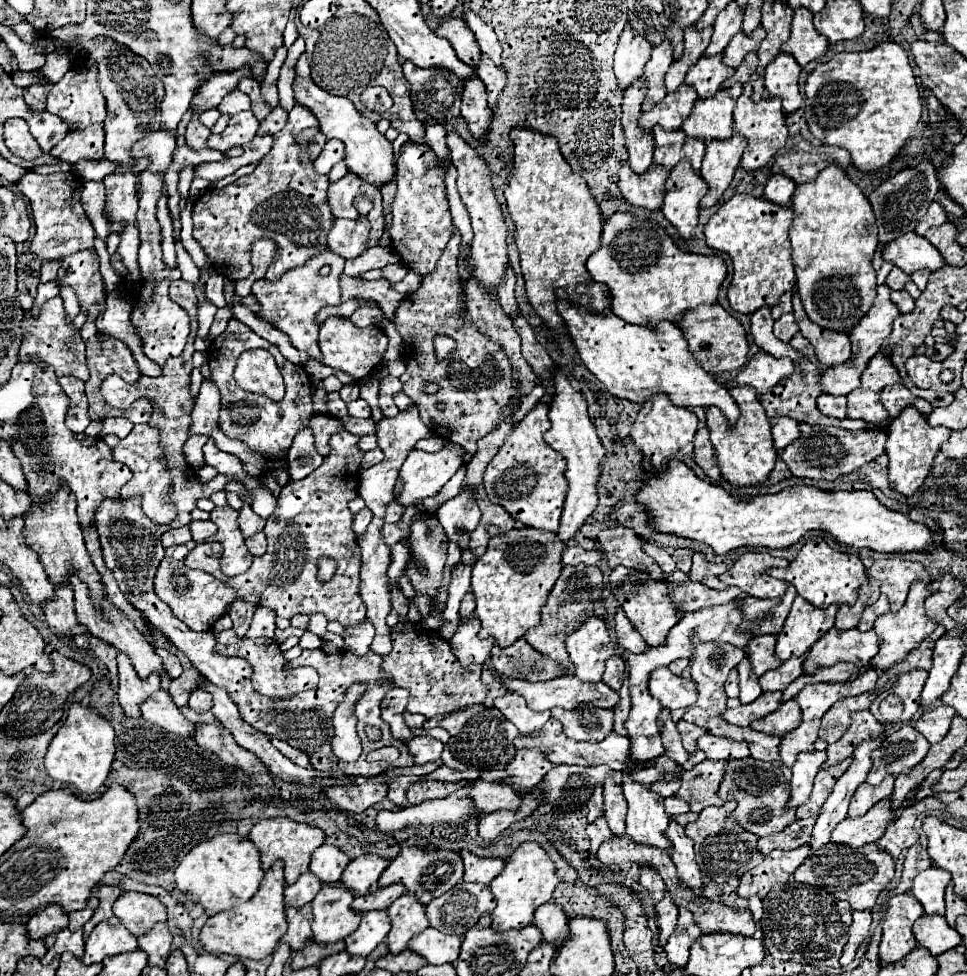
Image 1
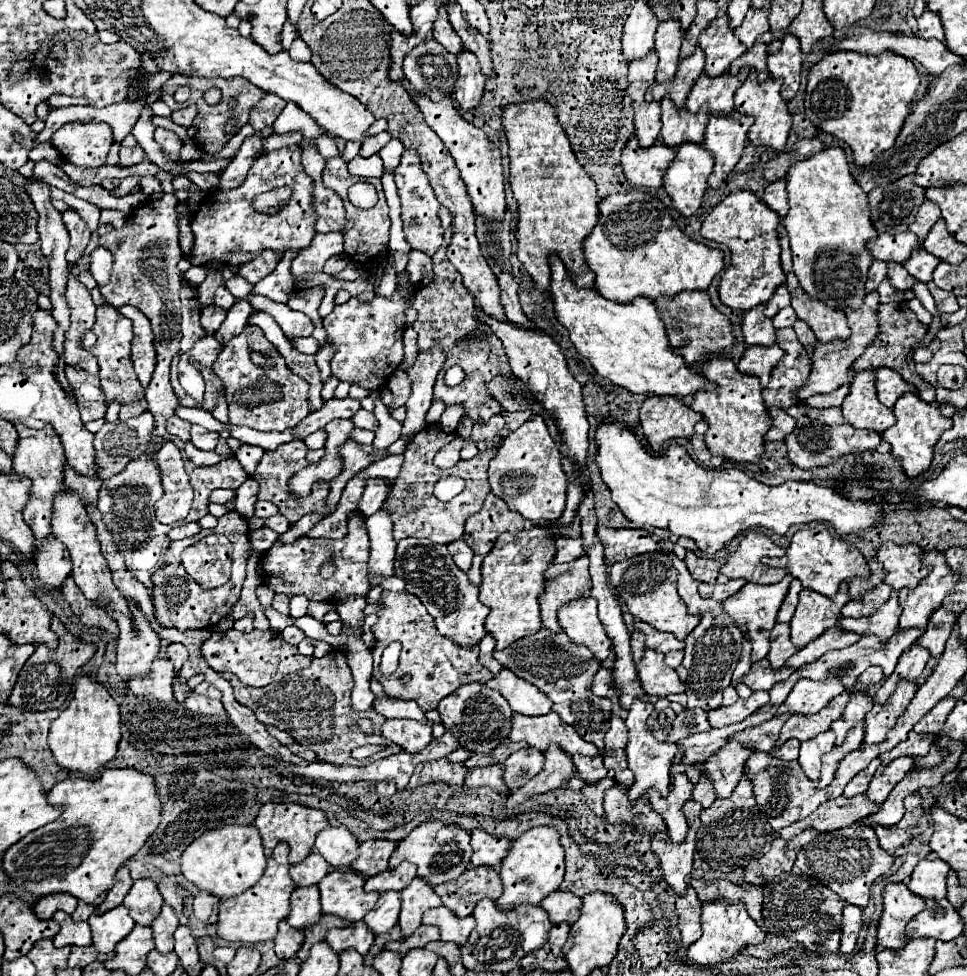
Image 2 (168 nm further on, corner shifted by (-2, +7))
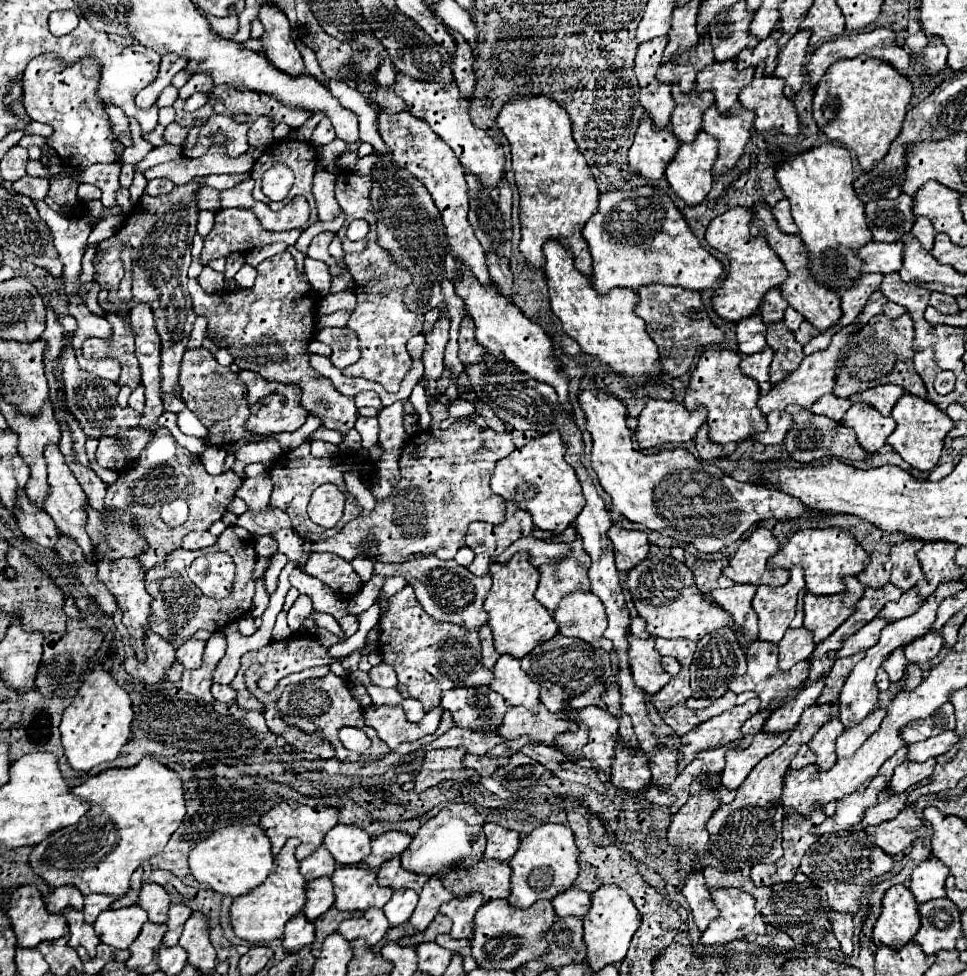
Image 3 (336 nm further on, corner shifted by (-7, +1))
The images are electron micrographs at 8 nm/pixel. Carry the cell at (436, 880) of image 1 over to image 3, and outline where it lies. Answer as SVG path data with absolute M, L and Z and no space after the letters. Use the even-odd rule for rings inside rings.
M450 803L440 809L440 813L432 819L428 819L418 833L414 835L408 849L402 853L402 867L414 873L422 873L428 877L434 877L442 871L454 869L458 863L474 865L482 859L486 837L482 831L484 817L476 811L472 803Z

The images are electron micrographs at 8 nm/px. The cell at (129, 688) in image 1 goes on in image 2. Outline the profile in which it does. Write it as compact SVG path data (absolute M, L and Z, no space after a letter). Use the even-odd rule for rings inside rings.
M129 603L131 607L131 619L127 619L127 615L111 615L119 627L119 643L117 643L117 673L121 675L123 683L127 685L131 677L145 677L151 673L151 665L153 661L159 657L159 637L157 633L151 629L151 625L147 623L147 619L143 617L141 611L135 609L133 603Z

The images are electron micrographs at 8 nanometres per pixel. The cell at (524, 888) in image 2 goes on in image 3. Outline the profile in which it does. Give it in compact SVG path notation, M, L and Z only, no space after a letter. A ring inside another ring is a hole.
M544 823L526 835L520 841L516 855L510 859L512 867L512 891L510 891L510 905L528 909L538 899L554 899L558 893L572 887L574 879L578 877L578 847L574 843L574 833L568 825L554 825Z

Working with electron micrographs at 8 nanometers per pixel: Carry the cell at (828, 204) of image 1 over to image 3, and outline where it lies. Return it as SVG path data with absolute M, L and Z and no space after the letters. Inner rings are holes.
M824 143L806 153L782 157L780 165L776 165L776 181L790 201L792 219L812 257L812 275L834 291L850 287L854 279L862 275L858 249L872 241L872 233L866 225L864 203L856 197L852 187L854 175L848 149Z

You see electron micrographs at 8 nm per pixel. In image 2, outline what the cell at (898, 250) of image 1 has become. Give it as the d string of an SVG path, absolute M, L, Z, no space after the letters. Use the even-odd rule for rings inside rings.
M903 231L897 235L879 233L879 237L869 243L869 251L879 261L905 263L919 245L921 245L921 241L911 231Z

